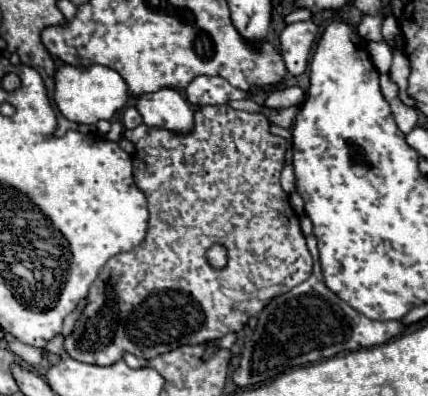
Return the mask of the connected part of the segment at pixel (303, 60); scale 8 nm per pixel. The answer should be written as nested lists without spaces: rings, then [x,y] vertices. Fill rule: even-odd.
[[[295,22],[281,32],[281,56],[293,76],[301,76],[307,70],[317,32],[313,22]]]

